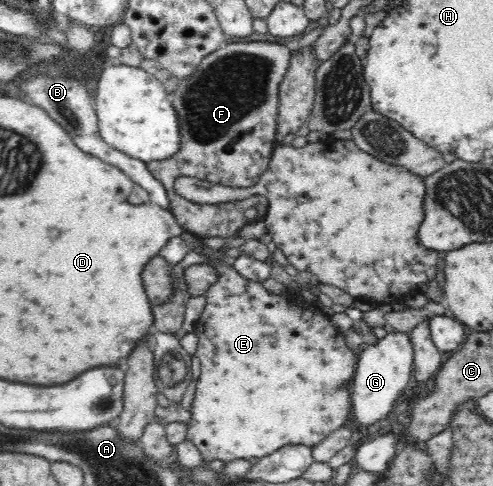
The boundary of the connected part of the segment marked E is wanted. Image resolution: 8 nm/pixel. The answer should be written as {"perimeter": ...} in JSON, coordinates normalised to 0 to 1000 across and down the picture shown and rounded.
{"perimeter":[[[381,473],[369,475],[363,486],[381,500],[387,519],[396,516],[396,521],[412,525],[416,543],[426,545],[438,558],[438,576],[414,599],[416,615],[420,617],[416,636],[412,636],[412,644],[396,660],[394,669],[391,683],[402,698],[396,733],[408,747],[408,772],[398,782],[396,817],[391,817],[387,842],[383,842],[387,858],[383,858],[379,870],[373,870],[379,877],[377,905],[387,907],[400,920],[400,928],[412,940],[412,949],[420,953],[440,944],[440,949],[465,953],[481,944],[531,942],[582,914],[619,914],[635,920],[663,903],[671,889],[684,887],[684,883],[700,874],[708,854],[712,854],[712,788],[718,782],[718,767],[726,749],[726,722],[704,714],[696,683],[673,667],[669,650],[661,648],[655,652],[655,648],[643,648],[635,640],[611,636],[606,626],[602,628],[590,619],[582,603],[556,605],[538,597],[529,582],[489,570],[479,562],[477,551],[471,547],[471,537],[456,523],[458,512],[428,510],[428,506],[408,498],[412,488],[402,488]]]}

